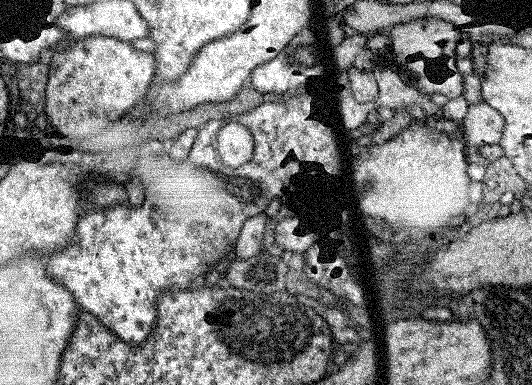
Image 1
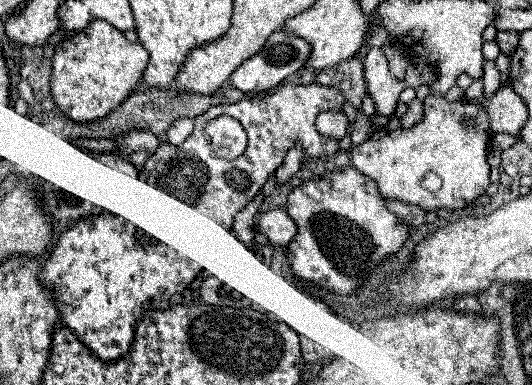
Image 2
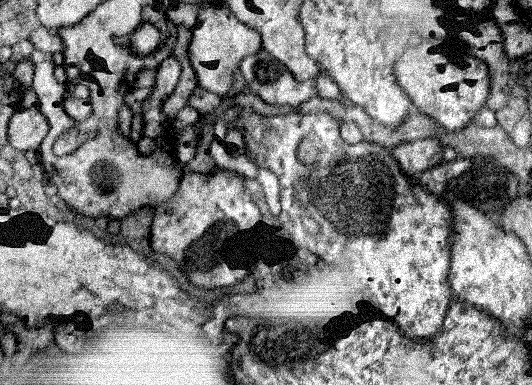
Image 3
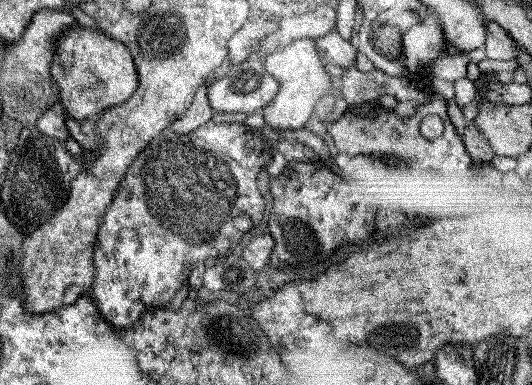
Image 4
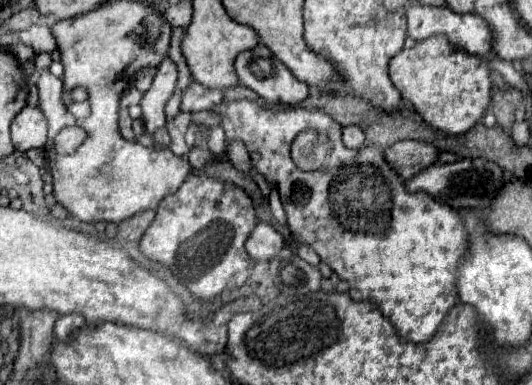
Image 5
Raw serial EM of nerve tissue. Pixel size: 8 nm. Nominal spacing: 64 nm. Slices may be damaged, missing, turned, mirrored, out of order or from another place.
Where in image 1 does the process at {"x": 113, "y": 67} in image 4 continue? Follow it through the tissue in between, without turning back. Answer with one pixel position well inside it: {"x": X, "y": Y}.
{"x": 92, "y": 86}

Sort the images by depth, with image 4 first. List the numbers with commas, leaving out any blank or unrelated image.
4, 3, 5, 2, 1

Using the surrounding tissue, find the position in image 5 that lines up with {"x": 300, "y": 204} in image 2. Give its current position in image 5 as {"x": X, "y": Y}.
{"x": 238, "y": 216}

